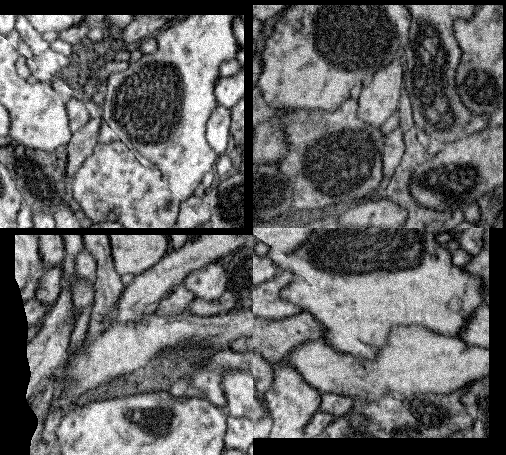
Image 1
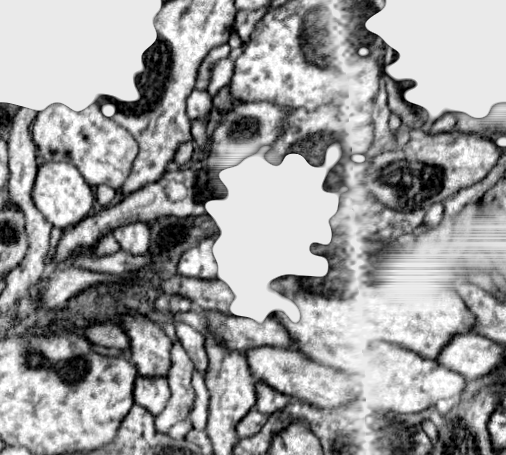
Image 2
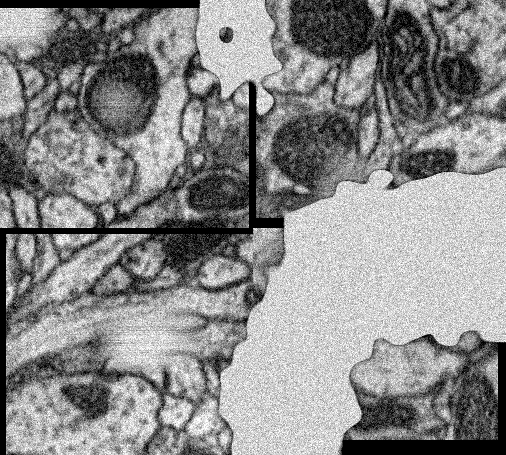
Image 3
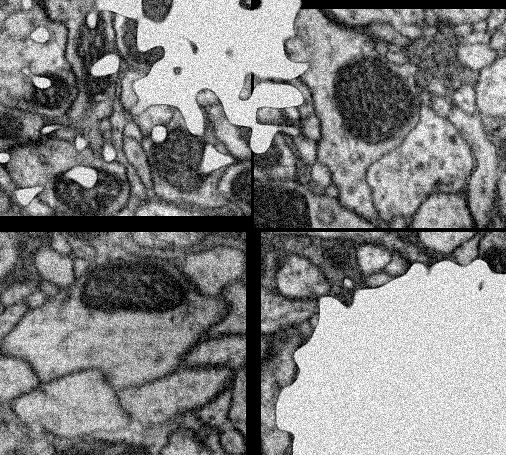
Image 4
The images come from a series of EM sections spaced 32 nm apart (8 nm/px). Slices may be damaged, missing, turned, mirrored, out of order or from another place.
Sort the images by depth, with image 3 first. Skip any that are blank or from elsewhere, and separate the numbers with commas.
3, 1, 2, 4

